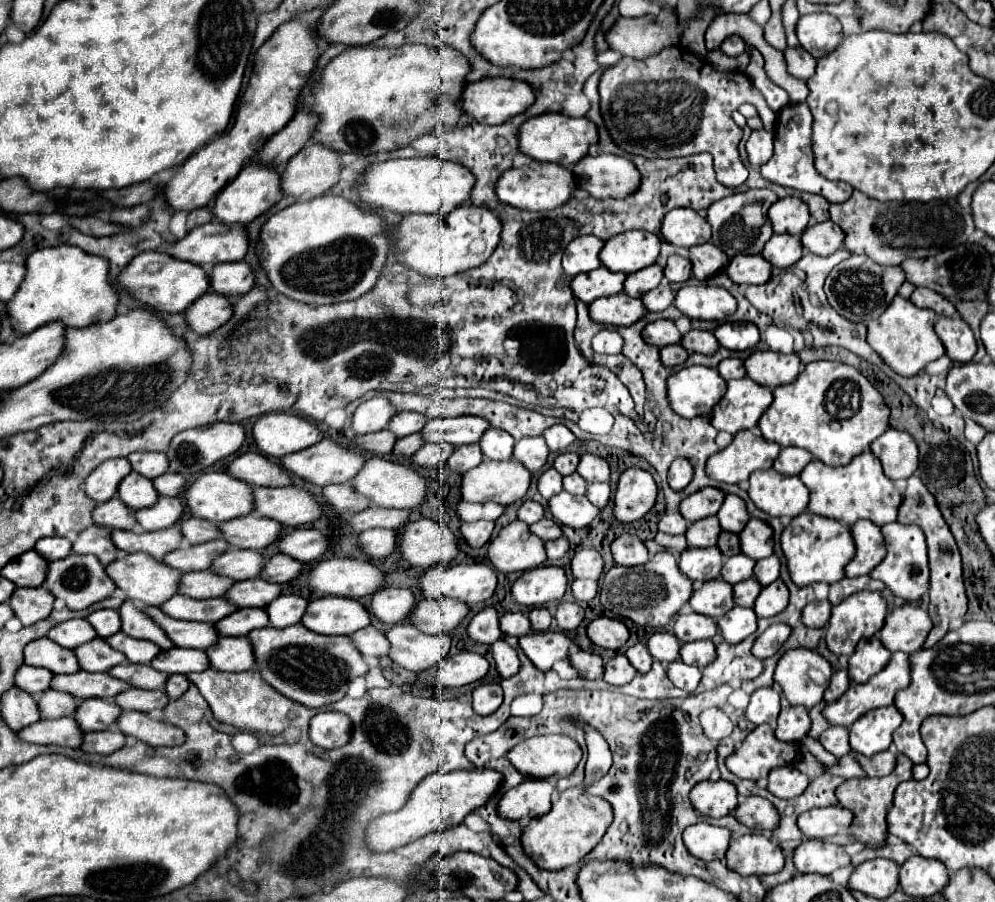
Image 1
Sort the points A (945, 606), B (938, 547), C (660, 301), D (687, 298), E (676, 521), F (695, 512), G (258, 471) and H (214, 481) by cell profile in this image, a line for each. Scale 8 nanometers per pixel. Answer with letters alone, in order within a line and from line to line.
A B
C
D
E
F
G
H

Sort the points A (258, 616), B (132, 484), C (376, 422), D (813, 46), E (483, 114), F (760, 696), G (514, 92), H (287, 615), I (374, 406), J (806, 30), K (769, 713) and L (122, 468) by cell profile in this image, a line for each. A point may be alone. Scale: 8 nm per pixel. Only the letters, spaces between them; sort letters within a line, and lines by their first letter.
A
B
C I
D J
E G
F K
H
L

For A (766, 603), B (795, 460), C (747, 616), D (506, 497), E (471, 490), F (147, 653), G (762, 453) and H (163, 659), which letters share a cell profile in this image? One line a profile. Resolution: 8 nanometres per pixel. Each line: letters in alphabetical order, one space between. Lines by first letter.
A
B
C
D E
F
G
H

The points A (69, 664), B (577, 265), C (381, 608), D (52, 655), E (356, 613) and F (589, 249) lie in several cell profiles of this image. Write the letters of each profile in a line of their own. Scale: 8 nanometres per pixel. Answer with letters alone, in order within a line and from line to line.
A D
B F
C
E

